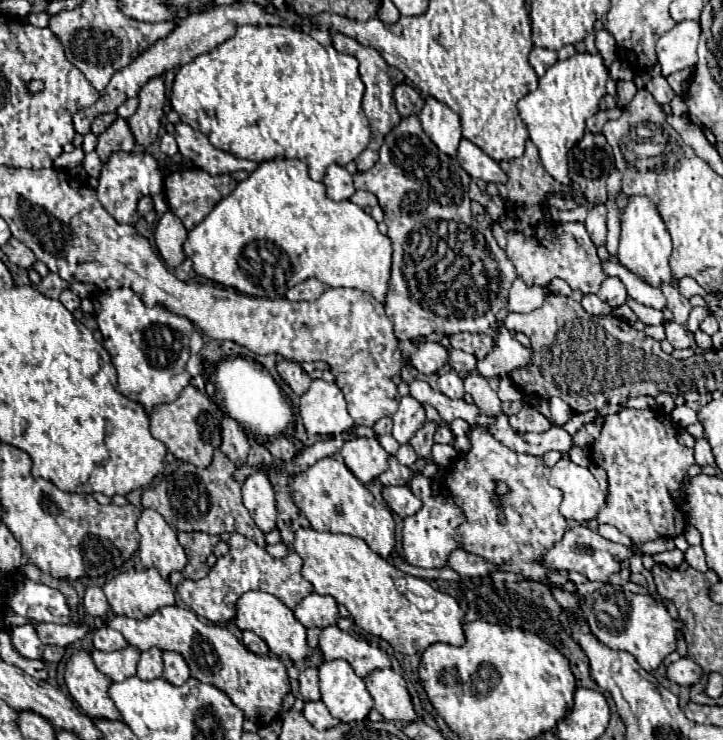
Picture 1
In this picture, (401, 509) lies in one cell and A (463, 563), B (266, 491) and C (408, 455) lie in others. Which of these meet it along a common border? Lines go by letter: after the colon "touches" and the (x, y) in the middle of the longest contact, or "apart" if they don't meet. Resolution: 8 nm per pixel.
A: apart
B: apart
C: apart

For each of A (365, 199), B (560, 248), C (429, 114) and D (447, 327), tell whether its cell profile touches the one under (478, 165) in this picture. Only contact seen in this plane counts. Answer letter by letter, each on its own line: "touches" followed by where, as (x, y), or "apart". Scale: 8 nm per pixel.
A: apart
B: touches (506, 175)
C: touches (458, 146)
D: touches (462, 168)

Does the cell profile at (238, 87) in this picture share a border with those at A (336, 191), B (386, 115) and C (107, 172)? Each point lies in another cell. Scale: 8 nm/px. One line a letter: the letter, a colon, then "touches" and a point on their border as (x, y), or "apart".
A: touches (329, 165)
B: touches (362, 96)
C: apart

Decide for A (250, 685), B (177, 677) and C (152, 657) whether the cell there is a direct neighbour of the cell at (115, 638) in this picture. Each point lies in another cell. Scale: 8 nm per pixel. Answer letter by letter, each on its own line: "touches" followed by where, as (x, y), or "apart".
A: touches (117, 630)
B: apart
C: apart

